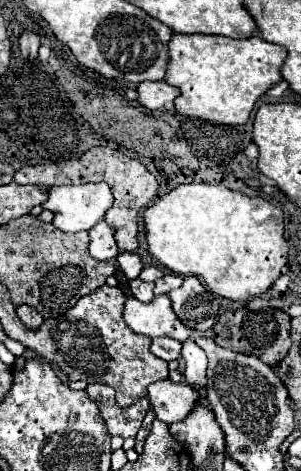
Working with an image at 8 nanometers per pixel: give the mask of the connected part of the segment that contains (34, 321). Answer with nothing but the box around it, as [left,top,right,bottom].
[17,304,43,330]

